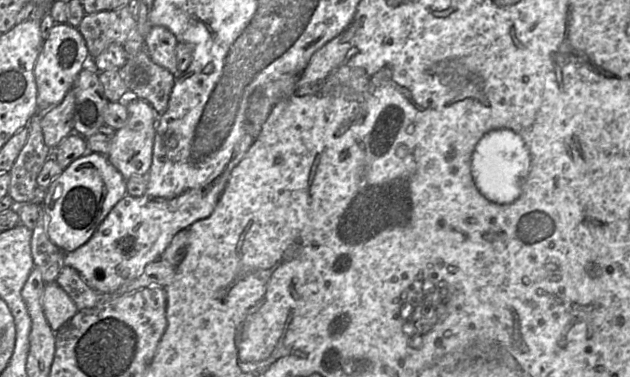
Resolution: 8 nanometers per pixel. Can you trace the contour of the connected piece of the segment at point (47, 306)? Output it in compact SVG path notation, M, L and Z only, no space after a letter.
M55 282L45 284L42 305L54 332L63 327L79 310L71 297Z

